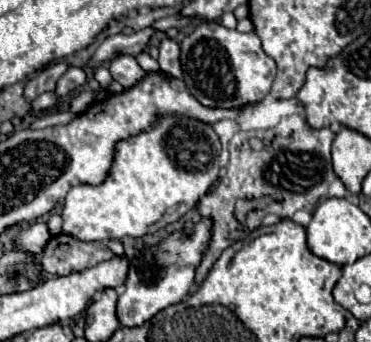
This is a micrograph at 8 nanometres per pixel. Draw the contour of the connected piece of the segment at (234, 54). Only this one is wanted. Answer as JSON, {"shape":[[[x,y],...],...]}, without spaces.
{"shape":[[[203,20],[183,42],[181,42],[181,68],[187,90],[207,108],[241,108],[247,104],[261,102],[273,84],[275,78],[275,62],[261,48],[261,40],[255,32],[243,34],[237,30],[229,30],[215,20]]]}

